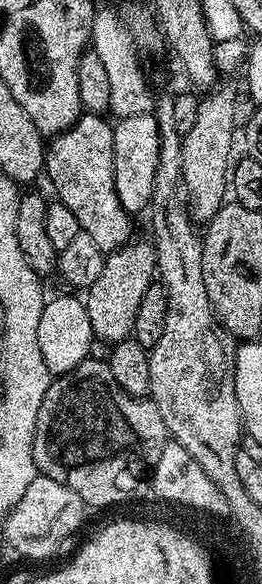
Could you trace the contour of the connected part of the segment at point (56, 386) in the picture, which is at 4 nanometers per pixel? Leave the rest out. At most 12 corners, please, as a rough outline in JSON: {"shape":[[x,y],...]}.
{"shape":[[90,356],[53,377],[34,464],[85,507],[145,489],[170,435]]}

